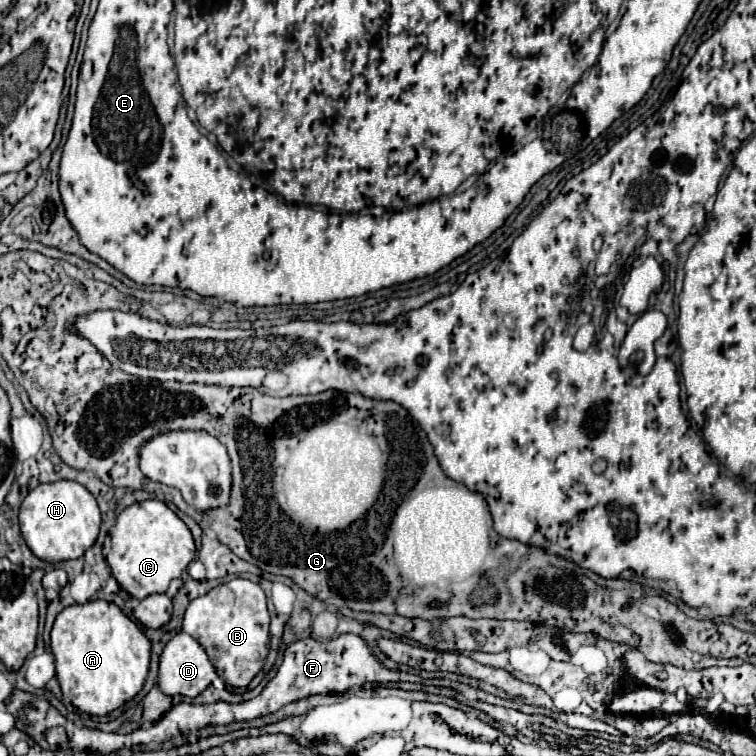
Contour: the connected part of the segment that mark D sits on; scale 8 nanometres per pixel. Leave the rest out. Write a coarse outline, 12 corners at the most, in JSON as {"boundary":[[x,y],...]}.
{"boundary":[[180,631],[160,655],[158,687],[196,697],[214,679],[194,637]]}

